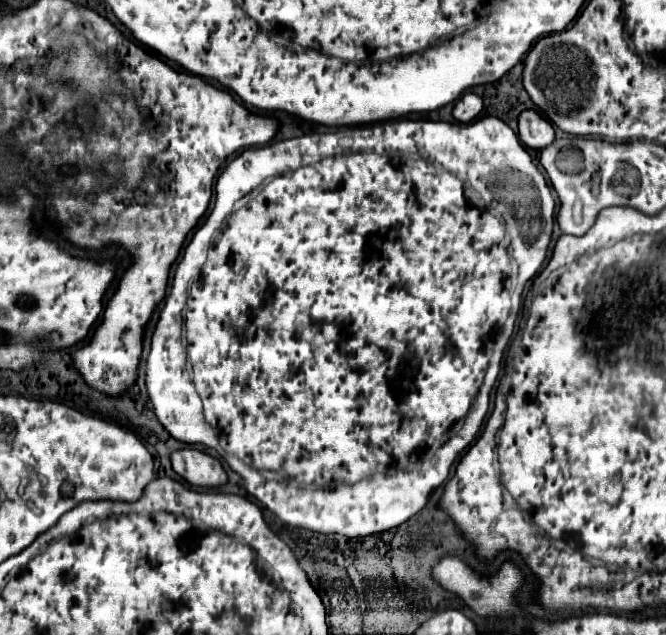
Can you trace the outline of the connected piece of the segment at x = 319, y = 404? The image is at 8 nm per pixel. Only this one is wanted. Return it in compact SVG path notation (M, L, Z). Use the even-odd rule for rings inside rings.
M484 116L470 124L403 118L399 122L390 120L364 128L344 128L334 134L308 134L244 150L220 174L210 218L186 246L174 274L172 290L160 308L160 320L146 360L146 386L158 420L176 440L218 450L224 462L244 478L246 491L286 524L322 534L344 534L348 538L368 536L404 524L420 512L428 502L428 496L444 484L452 462L480 430L488 412L486 390L492 390L492 384L497 381L506 347L521 312L525 287L517 288L518 272L530 280L542 268L552 236L554 210L556 202L546 178L522 148L517 133L496 116ZM184 316L186 348L182 346ZM433 447L438 450L432 458L424 460L426 450Z

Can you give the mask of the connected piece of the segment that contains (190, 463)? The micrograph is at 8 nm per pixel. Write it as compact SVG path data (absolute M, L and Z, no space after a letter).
M178 450L172 454L172 468L192 486L216 488L228 482L228 474L218 458L204 454L200 450Z

